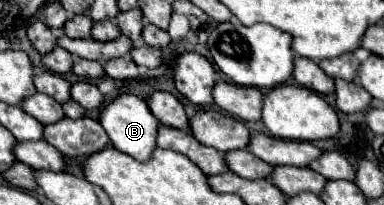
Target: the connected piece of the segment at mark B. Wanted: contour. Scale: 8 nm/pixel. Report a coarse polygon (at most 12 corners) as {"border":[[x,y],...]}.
{"border":[[136,95],[102,109],[112,145],[148,161],[162,123]]}

